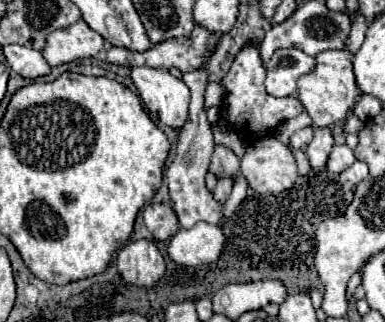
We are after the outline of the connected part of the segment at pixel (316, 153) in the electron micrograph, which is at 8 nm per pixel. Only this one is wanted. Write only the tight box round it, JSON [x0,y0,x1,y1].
[307,128,333,172]

